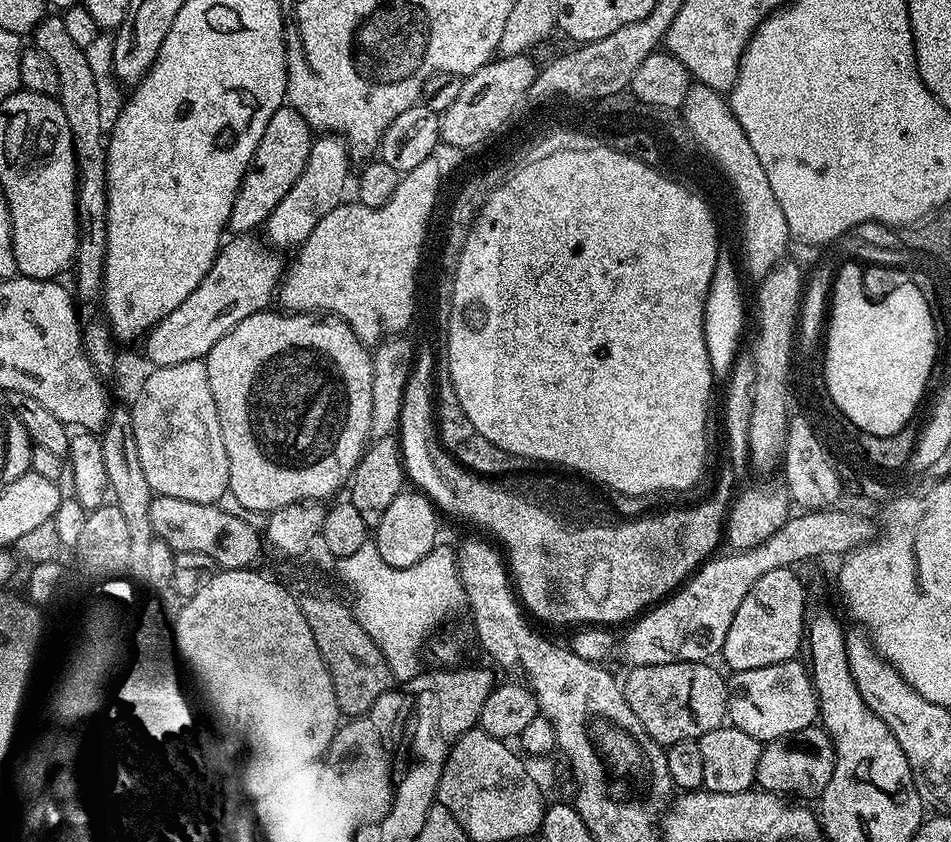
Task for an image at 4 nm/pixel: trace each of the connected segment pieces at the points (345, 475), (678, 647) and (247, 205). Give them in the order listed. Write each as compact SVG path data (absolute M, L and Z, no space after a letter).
M265 310L242 318L234 330L230 330L208 351L204 365L210 378L210 394L214 394L214 406L218 406L218 422L222 422L222 438L226 442L226 454L230 458L228 491L242 502L245 513L278 511L282 506L301 502L324 502L340 487L352 479L352 471L364 456L364 449L372 436L372 411L374 410L374 370L372 352L354 334L354 330L341 316L313 314L311 312L290 312L287 310Z
M764 544L756 546L754 550L728 554L732 556L720 555L705 560L683 587L631 621L632 629L625 634L624 641L622 638L618 644L619 655L624 655L628 666L662 666L674 662L699 664L711 661L711 656L719 657L723 653L726 633L730 630L730 622L734 622L734 614L738 614L738 606L742 606L742 598L746 598L750 586L754 586L762 574L770 574L770 570L764 570Z
M285 106L270 118L266 125L266 134L262 134L262 142L258 142L258 150L254 154L252 163L248 166L248 173L240 184L232 213L228 219L228 228L236 234L252 234L256 227L263 225L269 214L286 198L286 194L306 166L306 158L310 158L314 129L290 106Z

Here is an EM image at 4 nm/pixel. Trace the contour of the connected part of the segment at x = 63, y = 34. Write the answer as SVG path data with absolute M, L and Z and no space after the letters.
M48 14L34 33L34 46L58 70L59 102L70 122L74 154L76 155L76 225L80 231L80 241L76 251L76 288L74 292L81 301L97 299L104 282L104 259L106 258L106 210L108 209L108 145L102 125L98 123L98 82L86 62L84 49L69 37L63 15Z

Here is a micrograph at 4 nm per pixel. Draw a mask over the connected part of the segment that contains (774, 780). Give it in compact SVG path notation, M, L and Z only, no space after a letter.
M813 726L801 732L783 736L781 740L769 740L761 747L756 784L765 792L783 794L788 798L799 798L804 802L816 802L824 795L826 786L830 786L830 774L834 774L835 761L836 751L828 733L823 727Z

